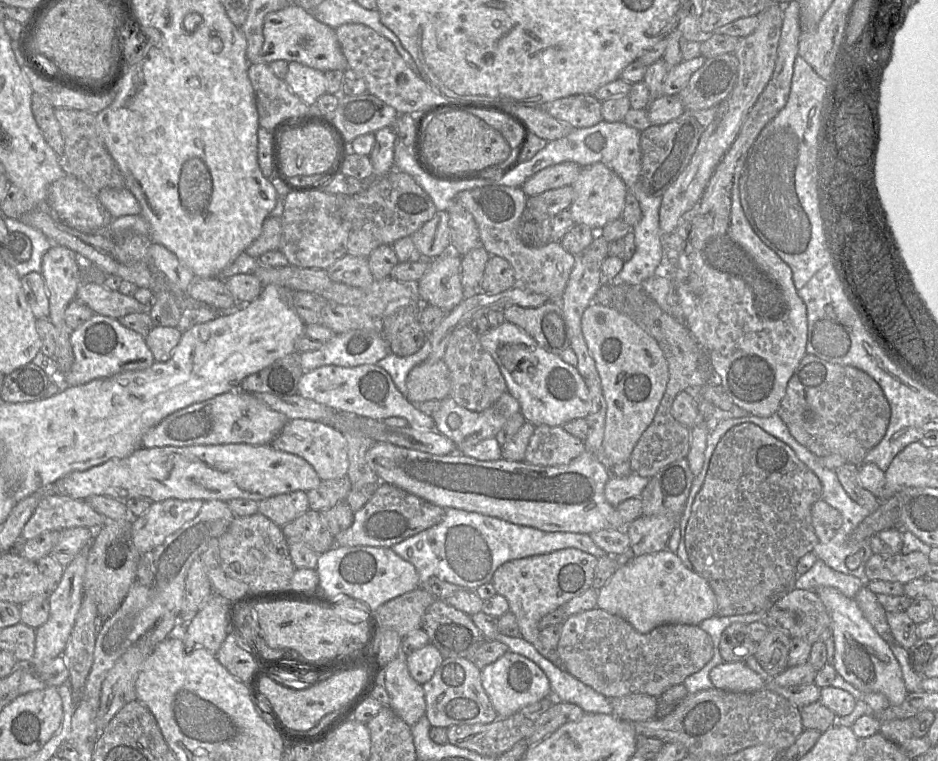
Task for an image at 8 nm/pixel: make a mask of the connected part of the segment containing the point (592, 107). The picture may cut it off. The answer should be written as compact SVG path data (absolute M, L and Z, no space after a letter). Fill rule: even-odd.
M576 94L545 103L541 108L573 128L587 128L603 120L601 102L590 94Z

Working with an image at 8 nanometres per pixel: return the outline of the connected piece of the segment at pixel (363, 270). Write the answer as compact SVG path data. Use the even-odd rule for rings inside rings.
M344 255L326 269L328 277L335 283L367 288L374 282L368 257Z

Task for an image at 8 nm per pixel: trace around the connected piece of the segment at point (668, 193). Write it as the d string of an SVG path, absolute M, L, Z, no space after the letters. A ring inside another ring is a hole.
M771 2L757 16L757 27L749 35L739 37L738 45L733 52L737 58L737 77L732 91L717 106L717 115L702 133L688 166L661 196L659 209L661 238L663 235L672 233L676 229L680 217L698 203L716 166L734 142L749 110L771 78L777 59L783 22L783 5Z

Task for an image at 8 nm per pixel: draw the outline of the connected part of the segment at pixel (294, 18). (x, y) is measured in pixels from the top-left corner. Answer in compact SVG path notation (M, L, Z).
M289 4L286 7L265 15L263 22L264 42L259 53L259 62L269 64L284 60L299 62L311 68L321 70L346 70L347 60L341 50L335 29L324 24L304 8Z

